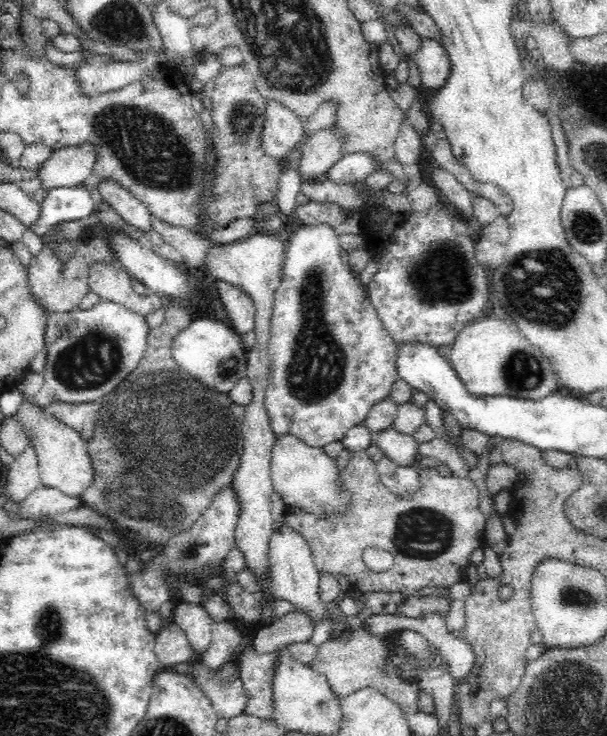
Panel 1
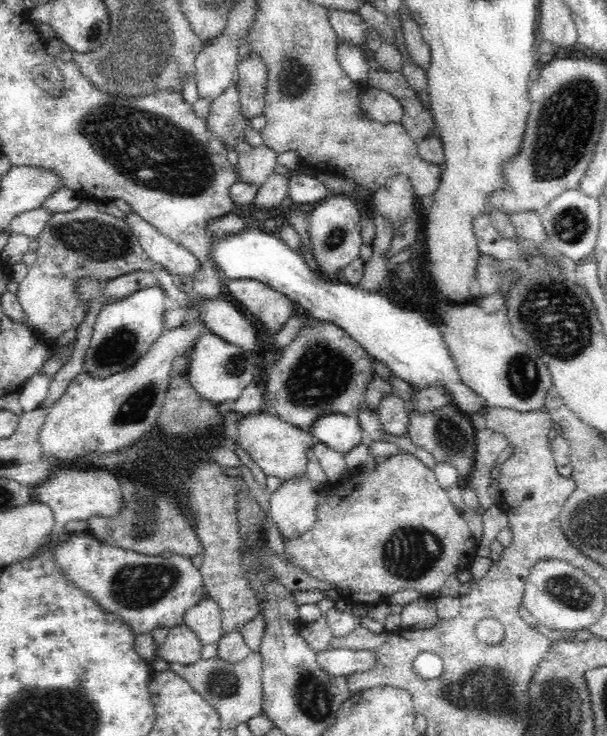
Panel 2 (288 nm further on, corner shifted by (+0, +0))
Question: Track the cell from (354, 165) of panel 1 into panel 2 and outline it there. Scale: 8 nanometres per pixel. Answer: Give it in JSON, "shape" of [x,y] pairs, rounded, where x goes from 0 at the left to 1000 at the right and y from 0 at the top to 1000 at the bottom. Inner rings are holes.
{"shape":[[[478,234],[474,236],[474,269],[484,277],[521,277],[530,269],[540,269],[544,264],[527,250],[527,245],[517,242],[517,236],[498,236],[498,234]]]}

